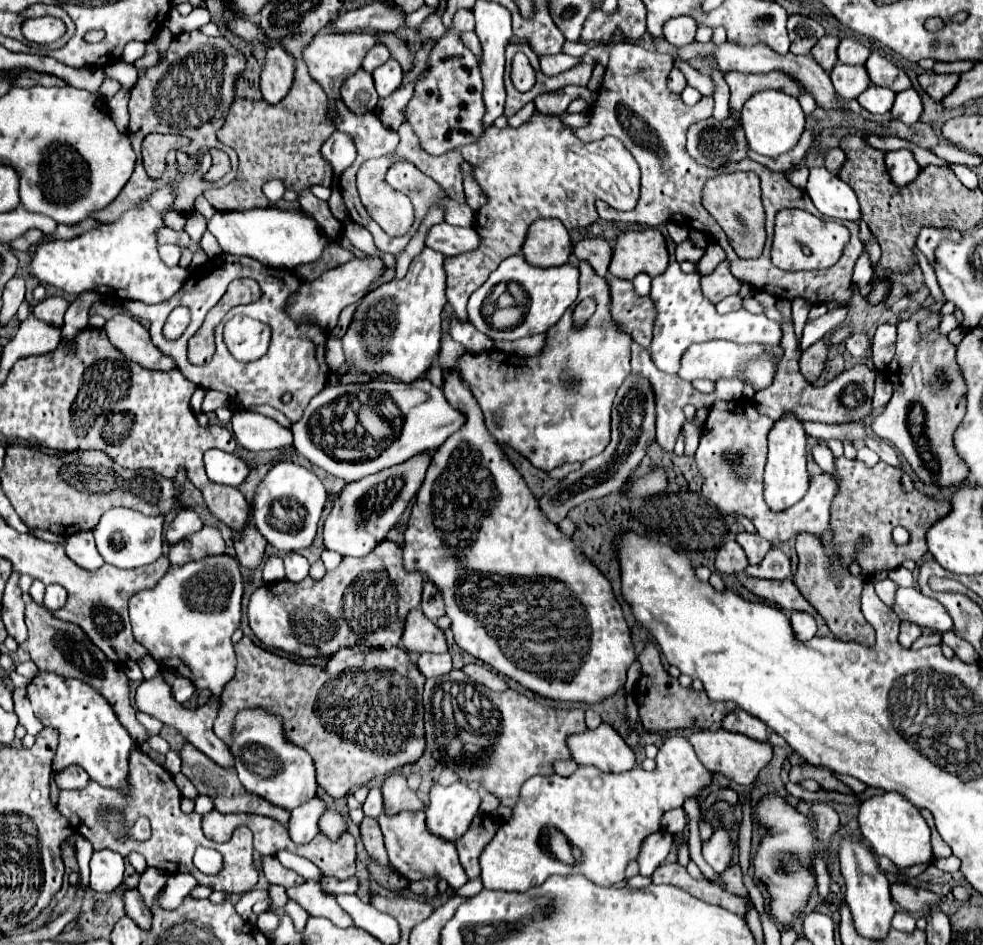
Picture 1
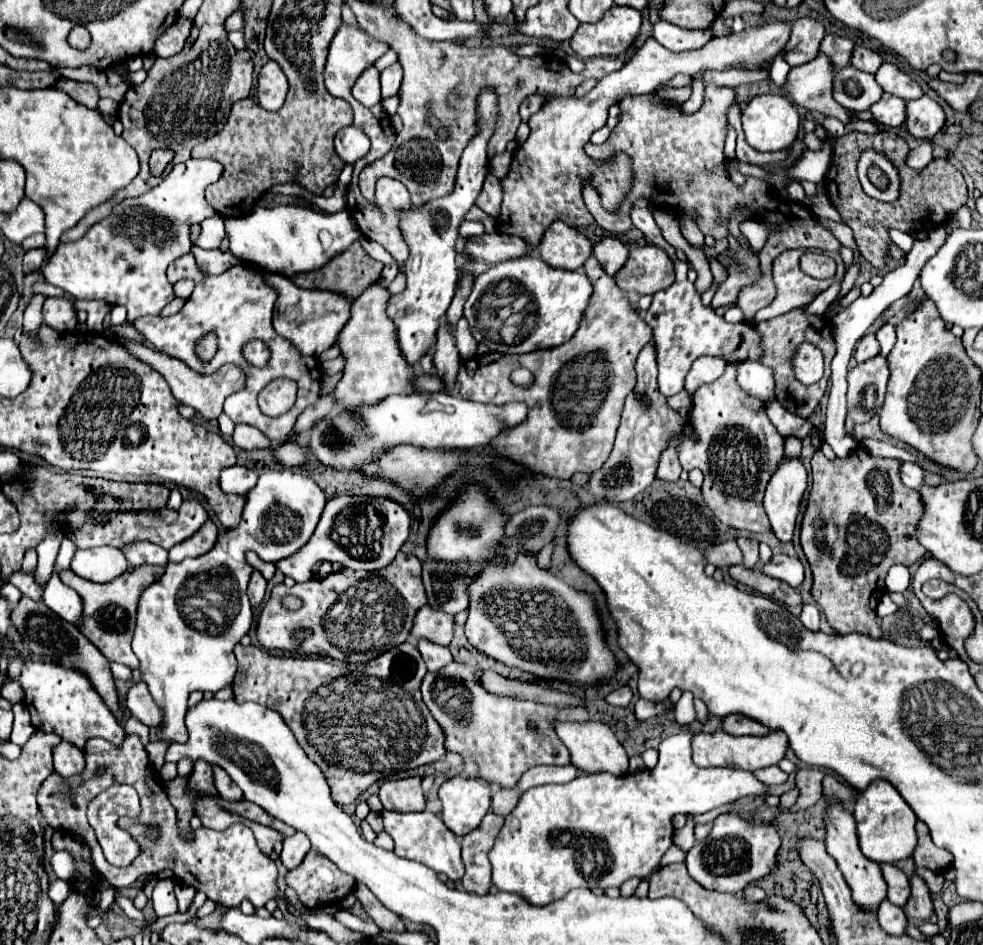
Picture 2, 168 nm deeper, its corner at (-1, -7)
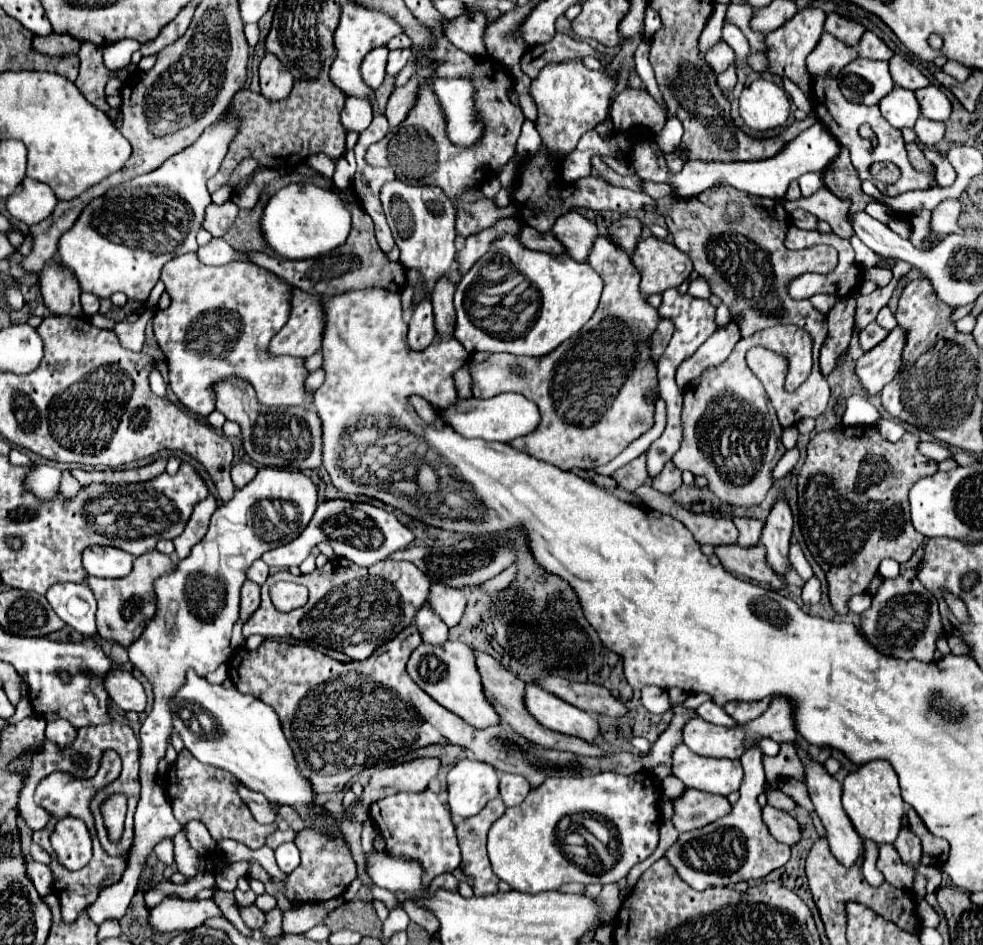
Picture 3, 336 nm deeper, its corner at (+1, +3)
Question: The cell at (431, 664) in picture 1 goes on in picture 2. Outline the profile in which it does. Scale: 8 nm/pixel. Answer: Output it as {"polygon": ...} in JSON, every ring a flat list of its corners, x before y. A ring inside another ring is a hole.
{"polygon":[[420,640,418,642,418,650,422,654,422,660,428,668,428,672,440,672,444,666,448,666,452,662,452,654,448,648,442,648,438,644,430,644,428,640]]}

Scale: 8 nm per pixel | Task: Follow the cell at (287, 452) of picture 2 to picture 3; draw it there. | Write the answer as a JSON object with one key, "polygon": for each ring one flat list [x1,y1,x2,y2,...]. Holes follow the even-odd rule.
{"polygon":[[228,378,228,382,218,382,216,390,216,410,220,410,228,420,240,424,242,446,246,454,256,462,256,466,272,466,282,470,318,470,322,466,320,458,320,418,300,406,276,406,268,408,256,400,252,386,240,378]]}

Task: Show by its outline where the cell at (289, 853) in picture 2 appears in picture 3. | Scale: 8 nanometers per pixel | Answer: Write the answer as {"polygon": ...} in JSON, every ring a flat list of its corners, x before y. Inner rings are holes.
{"polygon":[[286,842,286,844,278,846,276,848,276,862,284,874,290,874,300,864,300,852,296,850,296,844]]}

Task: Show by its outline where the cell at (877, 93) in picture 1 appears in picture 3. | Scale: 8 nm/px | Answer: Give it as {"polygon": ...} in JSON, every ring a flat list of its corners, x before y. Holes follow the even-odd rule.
{"polygon":[[894,86,892,94,882,98,880,110,894,128,912,128,920,116,920,104,914,92,900,86]]}

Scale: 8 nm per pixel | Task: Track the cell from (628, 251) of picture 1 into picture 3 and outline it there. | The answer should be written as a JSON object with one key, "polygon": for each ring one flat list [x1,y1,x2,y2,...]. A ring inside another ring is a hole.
{"polygon":[[654,236,640,240,632,262,642,274,640,292,644,296,662,294,668,288,678,288,690,278,692,260,674,244]]}

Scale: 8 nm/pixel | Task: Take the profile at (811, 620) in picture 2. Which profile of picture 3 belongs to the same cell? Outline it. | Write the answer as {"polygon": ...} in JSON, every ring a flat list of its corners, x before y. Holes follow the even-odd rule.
{"polygon":[[814,576,814,578,810,578,810,580,806,582,806,586,802,588,802,600,804,600,806,606,810,606,810,604,816,604,816,602,820,600,820,596,822,596,822,592,820,592,820,582,818,582,818,578]]}

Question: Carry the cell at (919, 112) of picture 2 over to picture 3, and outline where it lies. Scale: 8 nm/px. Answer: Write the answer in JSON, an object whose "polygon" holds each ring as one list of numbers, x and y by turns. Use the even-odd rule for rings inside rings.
{"polygon":[[930,84,924,90,916,90,916,98,920,102,922,116,926,116,930,120,940,120,940,122,948,120,948,116,952,112,952,104,938,86]]}

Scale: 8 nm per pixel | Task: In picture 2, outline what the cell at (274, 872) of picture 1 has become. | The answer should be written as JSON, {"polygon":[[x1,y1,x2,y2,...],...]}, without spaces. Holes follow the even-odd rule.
{"polygon":[[308,852,306,860,288,872,286,884,294,888,304,906,316,908,320,902,340,904,356,884,352,876,346,876,334,862,326,860,318,852]]}

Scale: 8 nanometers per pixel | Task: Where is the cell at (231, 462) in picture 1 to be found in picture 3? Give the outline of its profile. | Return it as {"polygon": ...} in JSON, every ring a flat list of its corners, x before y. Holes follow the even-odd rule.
{"polygon":[[240,462,232,468,232,482,236,488,242,488,244,484,248,484,254,476,258,474,258,468,254,464,246,464,246,462]]}

